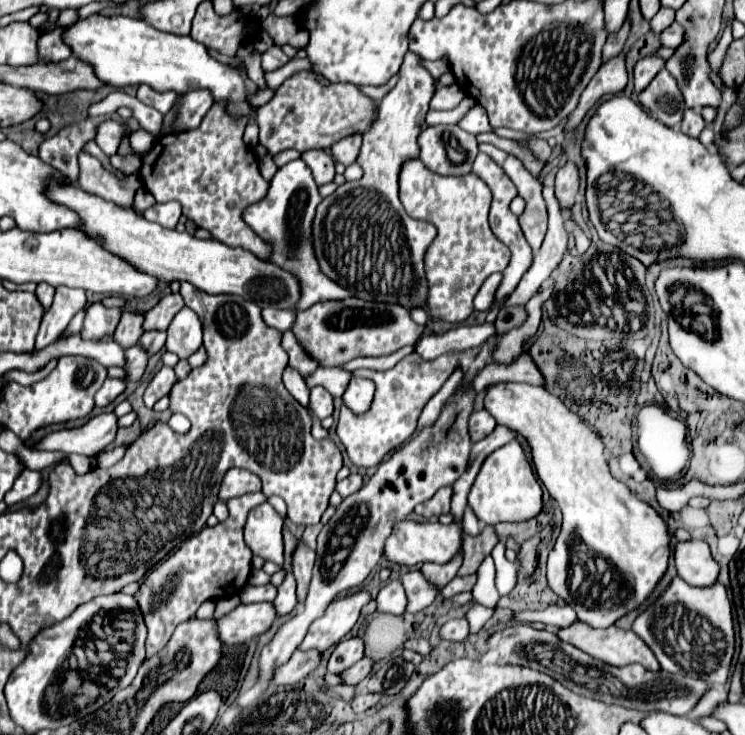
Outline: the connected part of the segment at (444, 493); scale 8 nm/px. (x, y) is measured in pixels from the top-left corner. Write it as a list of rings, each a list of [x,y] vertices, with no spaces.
[[[441,487],[429,501],[417,505],[415,513],[421,515],[421,517],[425,517],[425,519],[449,513],[449,509],[451,509],[451,495],[453,495],[451,487]]]

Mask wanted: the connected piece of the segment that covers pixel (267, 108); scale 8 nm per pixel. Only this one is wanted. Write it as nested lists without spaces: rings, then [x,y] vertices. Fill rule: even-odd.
[[[311,71],[297,73],[289,77],[275,93],[275,97],[259,109],[259,143],[269,149],[271,155],[285,151],[285,149],[329,149],[331,143],[343,139],[343,135],[365,131],[375,121],[375,103],[359,93],[359,89],[351,83],[335,83],[329,87],[319,85],[315,79],[311,79]]]

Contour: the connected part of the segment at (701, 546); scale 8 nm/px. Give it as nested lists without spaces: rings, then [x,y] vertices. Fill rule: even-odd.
[[[705,541],[677,543],[675,565],[681,579],[695,587],[711,587],[719,579],[719,563],[713,559]]]

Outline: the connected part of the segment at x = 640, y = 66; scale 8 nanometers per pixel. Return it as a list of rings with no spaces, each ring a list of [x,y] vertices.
[[[643,57],[637,61],[635,65],[635,71],[633,71],[633,81],[635,81],[635,91],[643,91],[651,81],[653,77],[659,73],[659,69],[663,67],[663,59],[659,57]]]

